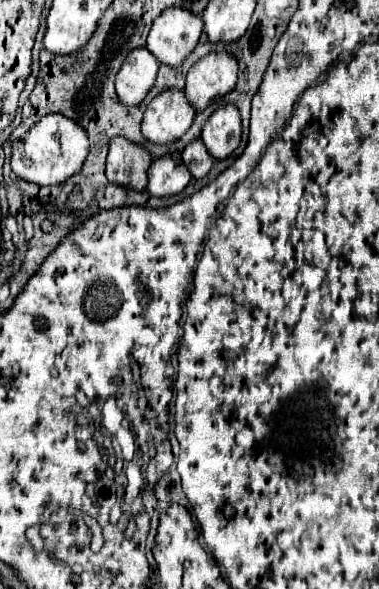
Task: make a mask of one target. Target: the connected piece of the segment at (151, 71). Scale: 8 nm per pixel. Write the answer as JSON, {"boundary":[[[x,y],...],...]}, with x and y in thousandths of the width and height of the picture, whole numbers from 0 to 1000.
{"boundary":[[[369,78],[343,85],[317,122],[306,126],[306,160],[322,177],[369,177],[412,136],[417,115],[422,105],[391,81]]]}

